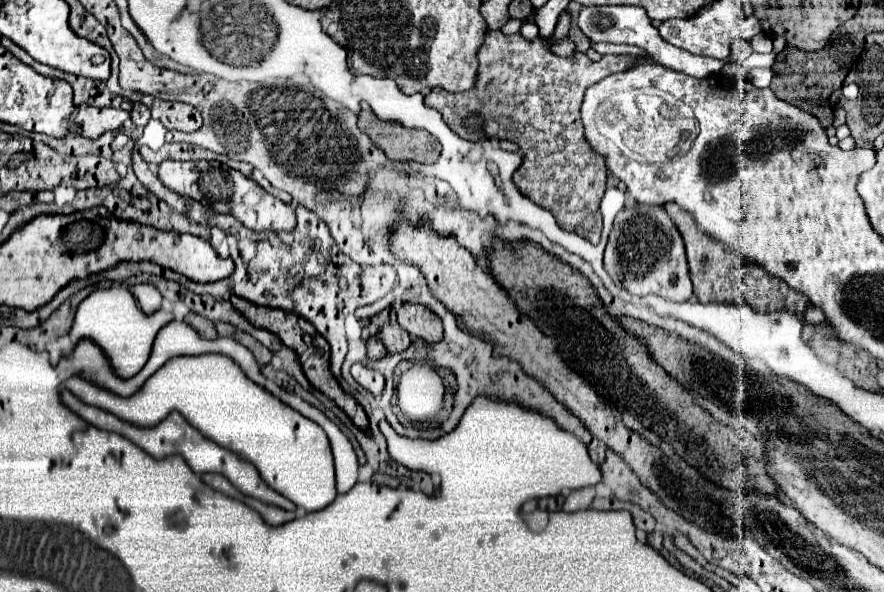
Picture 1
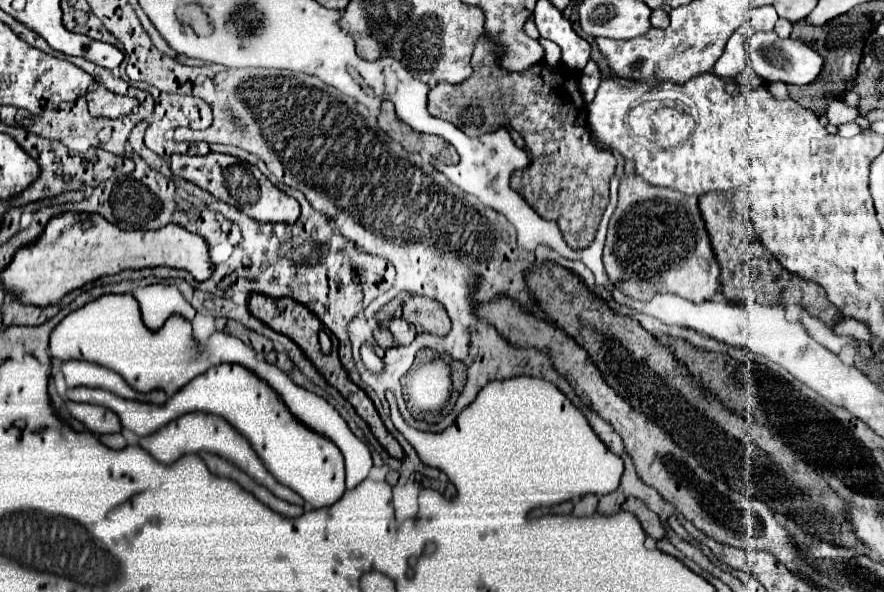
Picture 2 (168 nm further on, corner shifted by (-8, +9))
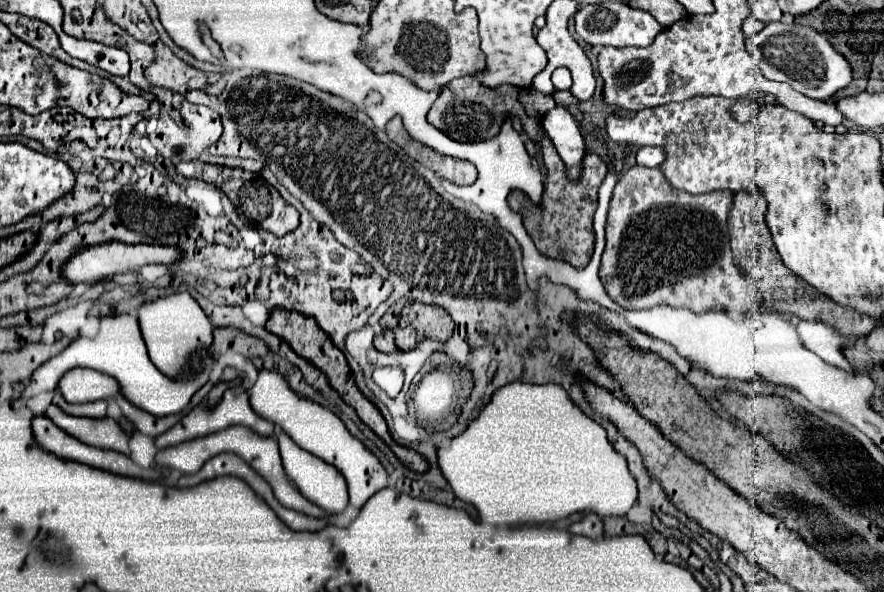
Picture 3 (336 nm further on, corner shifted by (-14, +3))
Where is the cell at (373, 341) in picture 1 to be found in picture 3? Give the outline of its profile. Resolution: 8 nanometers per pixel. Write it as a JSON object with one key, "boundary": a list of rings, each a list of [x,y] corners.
{"boundary":[[[385,329],[382,333],[374,337],[374,347],[385,354],[391,354],[397,350],[394,333],[390,329]]]}

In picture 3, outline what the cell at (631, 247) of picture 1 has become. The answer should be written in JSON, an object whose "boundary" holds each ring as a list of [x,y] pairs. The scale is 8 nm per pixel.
{"boundary":[[[632,166],[626,170],[612,194],[606,220],[606,246],[600,264],[600,280],[608,296],[624,310],[646,310],[656,304],[684,306],[694,312],[712,308],[750,312],[750,280],[734,262],[728,234],[728,214],[732,208],[732,192],[718,190],[706,194],[688,194],[676,190],[662,170]]]}

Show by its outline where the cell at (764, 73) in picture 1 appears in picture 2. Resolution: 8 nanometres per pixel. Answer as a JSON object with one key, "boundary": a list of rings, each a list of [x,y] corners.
{"boundary":[[[756,32],[748,38],[748,62],[754,72],[766,82],[784,82],[784,84],[810,84],[822,70],[822,56],[806,46],[802,40],[780,40],[774,32]]]}

